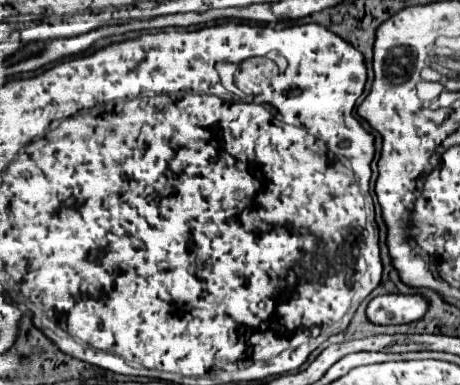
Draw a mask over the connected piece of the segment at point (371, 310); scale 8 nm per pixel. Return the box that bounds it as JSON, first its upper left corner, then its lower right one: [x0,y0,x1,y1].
[367,294,429,324]

